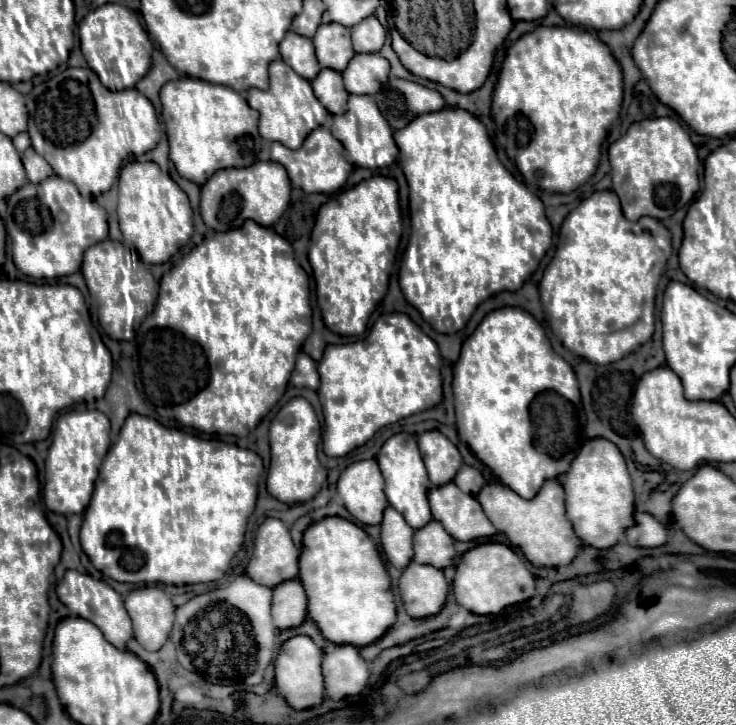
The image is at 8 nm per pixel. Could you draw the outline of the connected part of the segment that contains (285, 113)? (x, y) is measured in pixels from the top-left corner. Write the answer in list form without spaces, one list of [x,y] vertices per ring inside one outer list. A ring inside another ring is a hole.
[[[274,60],[270,64],[270,88],[268,90],[248,90],[246,102],[252,110],[260,114],[258,118],[258,132],[264,140],[270,142],[282,142],[288,148],[300,148],[304,138],[316,130],[318,126],[326,124],[328,110],[318,102],[318,98],[312,92],[312,86],[308,80],[298,76],[288,64],[282,60]]]

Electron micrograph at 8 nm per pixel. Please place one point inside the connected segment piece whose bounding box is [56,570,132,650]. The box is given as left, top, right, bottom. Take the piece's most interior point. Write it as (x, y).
(91, 599)

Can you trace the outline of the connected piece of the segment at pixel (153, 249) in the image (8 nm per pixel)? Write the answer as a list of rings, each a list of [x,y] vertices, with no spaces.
[[[128,162],[118,178],[118,220],[124,244],[134,248],[142,262],[170,260],[192,236],[192,208],[186,192],[156,162]]]

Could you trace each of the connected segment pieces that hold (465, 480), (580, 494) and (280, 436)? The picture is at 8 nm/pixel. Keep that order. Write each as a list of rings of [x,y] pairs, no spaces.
[[[464,464],[464,468],[460,468],[460,472],[456,474],[454,484],[456,484],[462,492],[476,496],[478,490],[484,486],[484,476],[482,476],[480,470],[476,470],[474,466]]]
[[[590,438],[582,444],[572,468],[564,476],[566,492],[566,516],[574,526],[576,536],[594,548],[612,548],[620,536],[632,526],[634,516],[634,492],[632,480],[626,470],[624,456],[606,438]]]
[[[292,398],[288,404],[280,408],[276,418],[270,426],[270,448],[272,448],[272,462],[268,470],[268,492],[286,502],[306,502],[318,494],[322,484],[326,482],[328,470],[320,466],[318,460],[318,442],[320,442],[320,422],[306,398]]]

